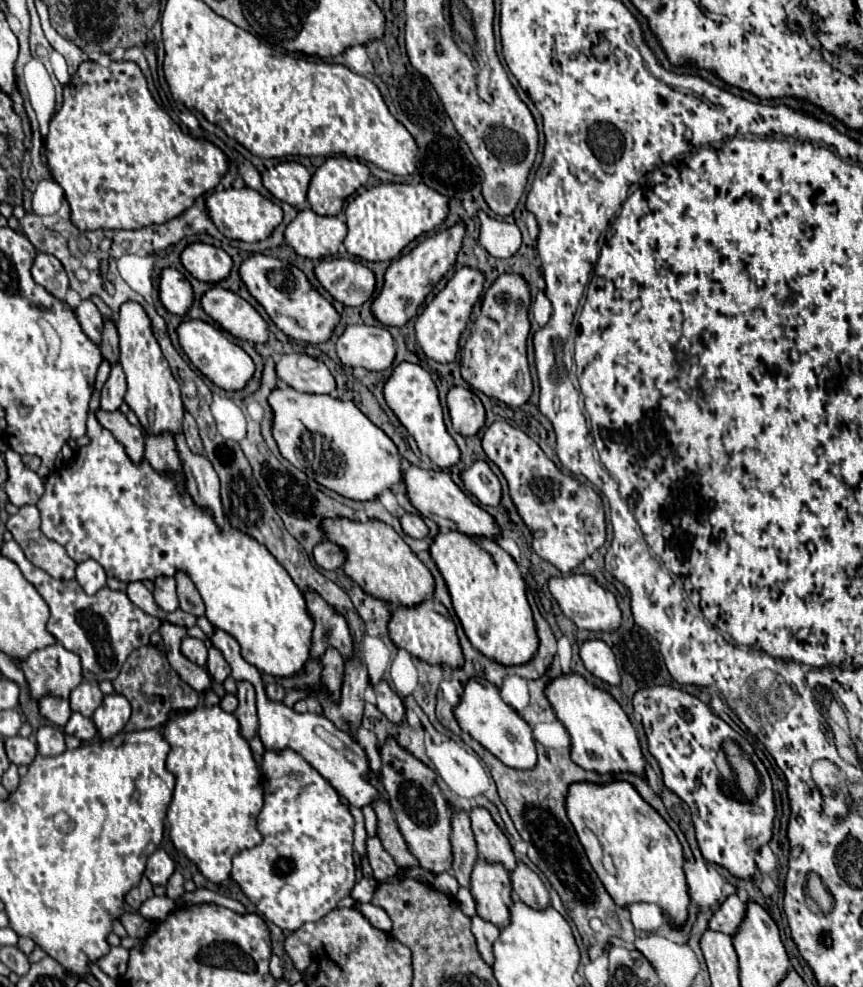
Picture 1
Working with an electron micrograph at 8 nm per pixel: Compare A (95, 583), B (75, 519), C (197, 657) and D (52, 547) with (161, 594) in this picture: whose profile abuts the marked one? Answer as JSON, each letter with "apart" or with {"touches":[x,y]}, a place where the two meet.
{"A":"apart","B":{"touches":[162,574]},"C":"apart","D":"apart"}

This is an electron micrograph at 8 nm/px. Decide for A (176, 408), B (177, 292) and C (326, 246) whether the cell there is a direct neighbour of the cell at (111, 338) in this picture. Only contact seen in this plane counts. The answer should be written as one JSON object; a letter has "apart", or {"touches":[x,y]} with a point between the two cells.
{"A":{"touches":[118,342]},"B":"apart","C":"apart"}

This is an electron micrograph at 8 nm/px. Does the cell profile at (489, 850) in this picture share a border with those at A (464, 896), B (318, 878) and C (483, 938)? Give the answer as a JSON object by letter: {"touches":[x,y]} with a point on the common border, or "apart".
{"A":"apart","B":"apart","C":"apart"}

